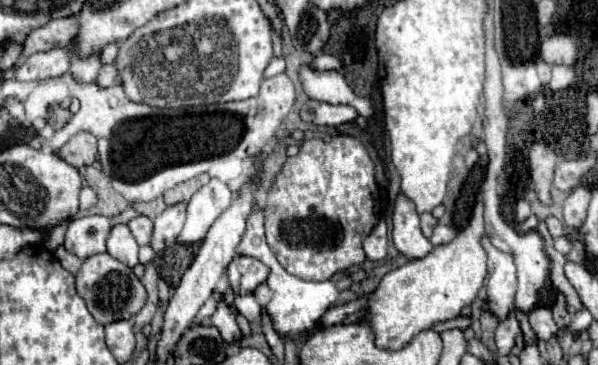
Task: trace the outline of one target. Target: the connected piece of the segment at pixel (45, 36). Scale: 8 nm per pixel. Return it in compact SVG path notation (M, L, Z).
M77 18L49 20L49 24L29 32L29 36L23 42L23 46L25 46L23 58L31 56L35 52L51 50L51 46L55 46L55 48L71 46L71 38L77 34L77 28L79 28Z

